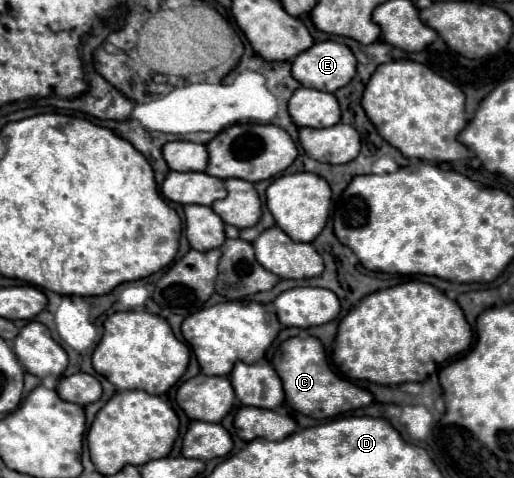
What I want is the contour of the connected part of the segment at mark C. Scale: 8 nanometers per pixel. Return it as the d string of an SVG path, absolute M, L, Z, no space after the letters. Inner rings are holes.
M290 337L277 349L273 358L274 369L282 379L284 395L288 405L308 417L314 419L330 419L338 417L344 411L354 411L360 407L370 405L374 399L368 391L360 389L358 385L340 379L328 365L326 353L322 343L316 337Z

